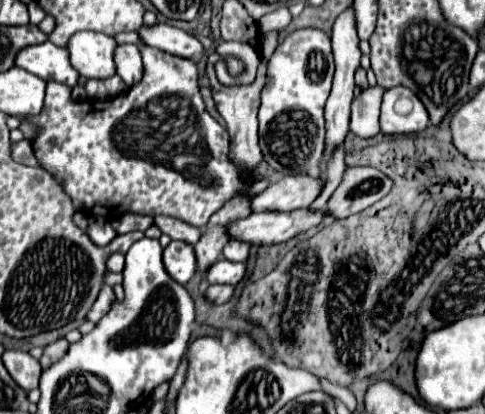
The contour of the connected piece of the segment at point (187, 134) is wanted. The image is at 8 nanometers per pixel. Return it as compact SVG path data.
M146 44L140 46L140 54L142 54L142 60L144 60L144 80L140 84L132 86L124 96L106 100L106 108L102 108L96 100L80 100L80 102L76 102L76 100L72 100L72 94L70 94L68 86L58 84L58 82L48 82L44 110L40 114L36 114L36 116L26 118L26 122L32 122L32 126L36 128L36 136L30 140L32 152L34 152L36 160L38 160L38 166L48 170L56 178L56 182L64 188L64 192L72 198L74 208L84 210L88 216L102 216L106 220L116 220L118 216L122 216L126 212L134 212L134 214L144 214L144 216L152 216L152 218L156 218L156 216L172 216L172 218L178 218L178 220L188 222L192 226L204 228L208 224L208 218L226 200L230 200L236 192L242 190L240 188L242 186L240 170L234 164L230 164L230 160L228 160L228 132L226 132L226 128L222 128L206 112L200 90L198 90L198 70L196 70L196 64L192 60L172 56L168 52L162 52L162 50L146 46Z

